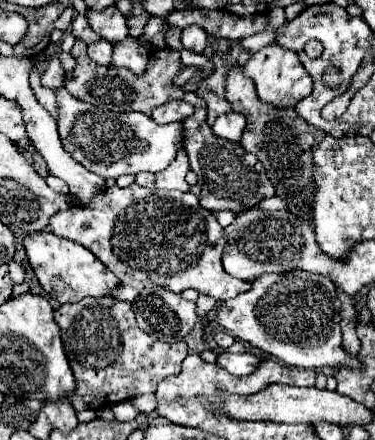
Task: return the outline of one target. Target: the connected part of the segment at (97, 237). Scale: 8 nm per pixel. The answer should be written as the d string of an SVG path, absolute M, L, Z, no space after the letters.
M137 183L125 189L115 185L99 193L91 205L77 205L71 211L53 215L49 229L89 249L121 279L121 287L113 293L119 301L135 301L151 285L175 293L197 289L217 301L237 297L251 289L251 283L235 279L223 269L221 255L227 243L223 227L211 211L199 205L193 193L155 193Z

